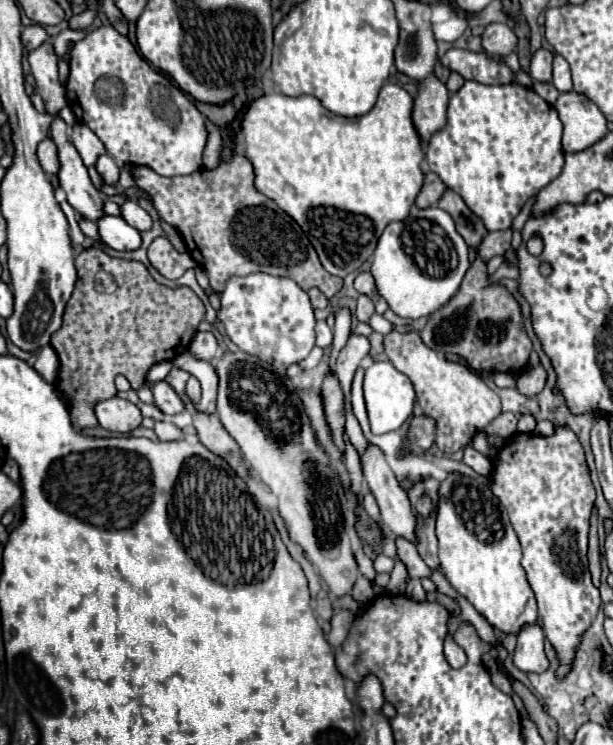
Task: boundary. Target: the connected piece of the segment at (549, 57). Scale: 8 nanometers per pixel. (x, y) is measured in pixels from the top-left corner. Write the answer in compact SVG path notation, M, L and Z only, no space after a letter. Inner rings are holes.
M539 48L531 58L529 76L537 82L551 82L553 78L553 54L545 48Z

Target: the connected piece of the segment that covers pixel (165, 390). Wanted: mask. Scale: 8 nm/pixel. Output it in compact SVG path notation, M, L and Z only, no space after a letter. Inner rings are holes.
M165 380L157 382L151 390L153 390L153 396L155 396L155 404L161 408L163 414L173 416L173 414L179 414L185 408L183 400L177 396L177 392L173 388L169 388L169 384L165 384Z

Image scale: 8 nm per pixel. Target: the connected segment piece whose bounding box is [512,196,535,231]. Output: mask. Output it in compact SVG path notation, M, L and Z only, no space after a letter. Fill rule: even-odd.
M535 196L530 198L525 205L523 206L519 215L514 219L512 228L514 230L521 230L525 224L525 222L529 219L532 207L535 203Z

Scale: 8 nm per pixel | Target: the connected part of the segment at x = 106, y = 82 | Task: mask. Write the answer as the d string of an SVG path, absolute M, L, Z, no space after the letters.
M111 24L87 32L87 36L73 46L69 66L71 72L65 84L67 104L77 116L77 122L89 126L99 136L117 164L147 166L161 176L183 176L201 170L201 156L209 138L205 116L177 86L173 86L173 82L165 74L153 70L135 52L127 36L121 36Z

